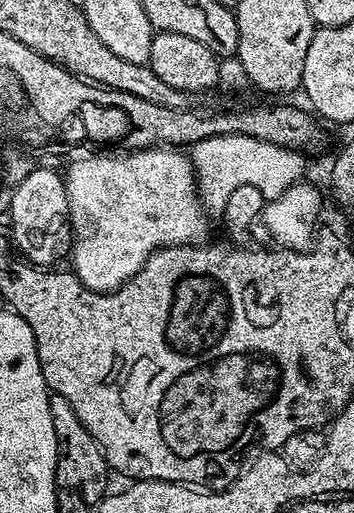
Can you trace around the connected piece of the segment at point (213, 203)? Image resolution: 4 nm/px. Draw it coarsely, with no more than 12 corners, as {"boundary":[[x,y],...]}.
{"boundary":[[244,134],[193,144],[196,190],[220,213],[234,189],[279,198],[305,156]]}

